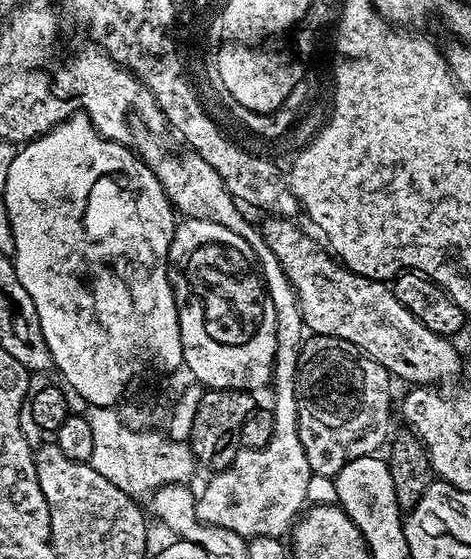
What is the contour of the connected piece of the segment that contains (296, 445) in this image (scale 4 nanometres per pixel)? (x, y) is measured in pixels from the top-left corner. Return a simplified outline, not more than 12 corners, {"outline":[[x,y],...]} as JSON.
{"outline":[[274,251],[266,447],[241,448],[196,497],[201,522],[283,538],[314,481],[298,435],[300,304]]}

